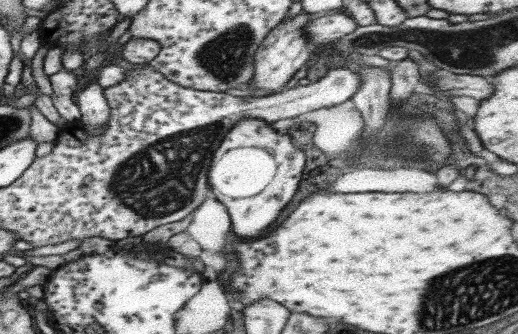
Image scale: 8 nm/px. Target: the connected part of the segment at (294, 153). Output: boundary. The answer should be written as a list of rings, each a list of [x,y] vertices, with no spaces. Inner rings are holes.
[[[241,118],[227,130],[227,133],[224,133],[221,143],[212,153],[206,173],[207,184],[211,187],[214,198],[226,207],[234,235],[249,235],[241,237],[241,240],[250,240],[263,235],[273,223],[273,219],[281,213],[281,209],[293,199],[293,193],[301,179],[301,171],[305,167],[305,155],[295,143],[291,145],[291,139],[294,141],[292,133],[287,137],[281,132],[276,132],[276,129],[266,121]]]

